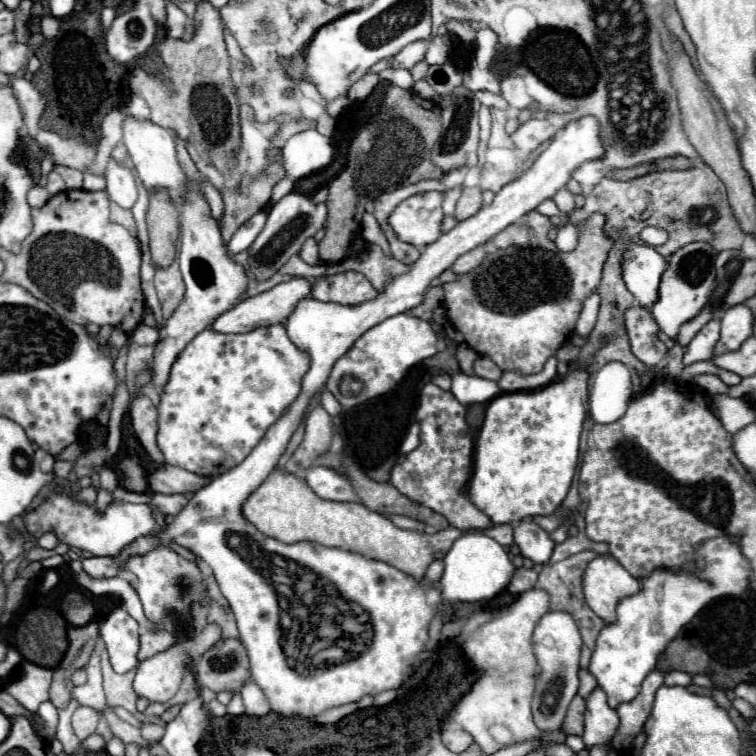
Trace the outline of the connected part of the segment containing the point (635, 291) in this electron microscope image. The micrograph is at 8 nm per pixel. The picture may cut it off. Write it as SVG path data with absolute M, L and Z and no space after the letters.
M629 242L627 248L623 250L623 262L621 262L623 282L627 290L645 308L649 308L657 300L657 288L665 268L667 268L665 258L647 244Z

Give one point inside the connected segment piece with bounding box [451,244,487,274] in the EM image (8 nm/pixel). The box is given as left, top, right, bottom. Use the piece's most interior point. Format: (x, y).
(466, 263)

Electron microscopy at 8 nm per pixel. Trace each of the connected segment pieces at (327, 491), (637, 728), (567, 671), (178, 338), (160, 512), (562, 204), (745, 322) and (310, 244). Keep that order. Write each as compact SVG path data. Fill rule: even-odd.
M317 466L307 470L305 480L319 498L337 500L337 502L359 502L359 496L355 494L351 480L343 478L343 474L327 466Z
M653 670L645 682L643 682L643 688L639 692L639 696L627 704L621 704L617 708L617 714L619 714L619 730L613 738L613 748L629 748L633 738L643 730L649 714L651 714L651 702L655 700L655 690L663 684L663 674Z
M547 612L533 634L533 648L537 662L541 666L537 682L535 682L535 696L533 696L533 718L539 730L543 732L559 732L565 722L565 714L569 702L577 694L579 688L579 654L581 654L581 636L579 630L567 612Z
M187 194L185 204L181 206L181 254L179 254L181 274L185 280L185 296L181 304L175 308L171 318L165 322L165 326L159 330L161 338L155 348L153 358L153 382L161 390L161 386L167 382L171 364L175 362L177 354L205 328L211 326L211 322L231 310L235 302L241 302L243 294L249 288L249 278L245 274L245 268L237 264L231 254L227 254L227 244L221 238L217 222L209 216L209 206L201 194Z
M187 492L187 494L155 494L149 504L153 506L157 522L165 524L165 516L177 514L179 510L183 510L183 506L187 506L187 502L191 500L193 494L195 492Z
M559 190L555 196L553 196L553 200L555 200L555 204L559 206L559 210L561 210L561 214L563 216L569 216L573 210L575 210L575 196L569 192L569 190Z
M731 306L721 316L721 338L715 346L715 354L737 350L753 334L753 314L747 306Z
M313 238L305 242L305 246L301 248L299 256L301 256L301 258L307 262L307 264L319 264L319 262L321 262L321 258L319 258L319 252L317 252L317 242L315 242Z

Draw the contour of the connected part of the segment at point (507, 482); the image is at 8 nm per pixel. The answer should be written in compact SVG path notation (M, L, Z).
M569 370L565 378L551 382L549 386L535 390L535 392L513 392L513 394L501 394L497 398L493 398L487 406L483 428L479 432L477 446L475 446L475 470L473 470L473 478L469 482L469 500L479 510L483 510L491 518L493 524L511 524L511 522L519 522L527 516L553 514L557 510L557 506L565 500L565 496L571 488L571 480L575 476L575 468L577 468L577 460L579 460L579 436L581 436L581 426L583 426L583 420L587 416L587 410L589 410L589 404L587 404L587 372L583 372L583 370Z

